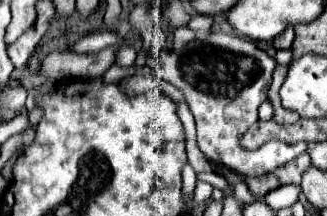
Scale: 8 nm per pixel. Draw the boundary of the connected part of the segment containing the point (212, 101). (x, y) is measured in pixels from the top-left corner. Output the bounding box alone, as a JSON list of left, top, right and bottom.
[155,32,306,176]

